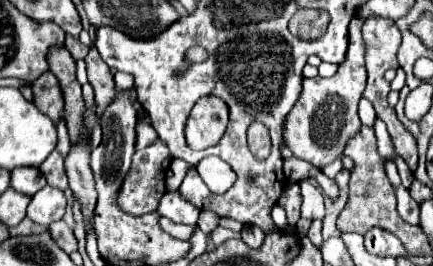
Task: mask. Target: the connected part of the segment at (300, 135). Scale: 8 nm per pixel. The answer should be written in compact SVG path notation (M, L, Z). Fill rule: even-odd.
M354 16L350 22L350 40L354 40L354 52L348 52L346 62L338 68L332 78L304 78L302 94L290 114L286 116L284 140L296 158L312 162L318 168L324 168L332 160L340 158L346 142L360 132L362 122L358 118L358 102L366 86L366 68L364 68L364 38L362 38L362 18Z

